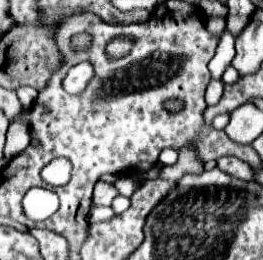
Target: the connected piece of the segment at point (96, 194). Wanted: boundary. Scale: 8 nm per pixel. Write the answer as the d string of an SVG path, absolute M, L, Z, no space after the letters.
M99 180L94 187L92 202L96 206L111 206L112 200L118 195L113 184Z

